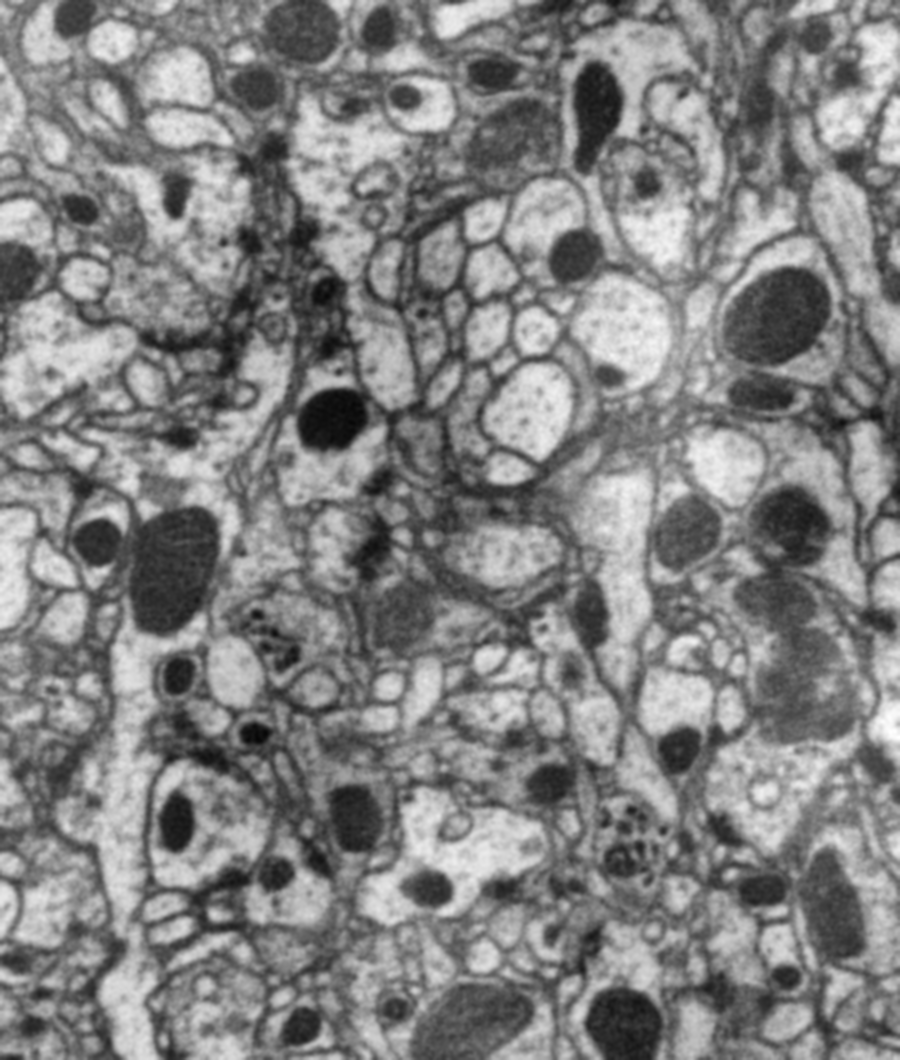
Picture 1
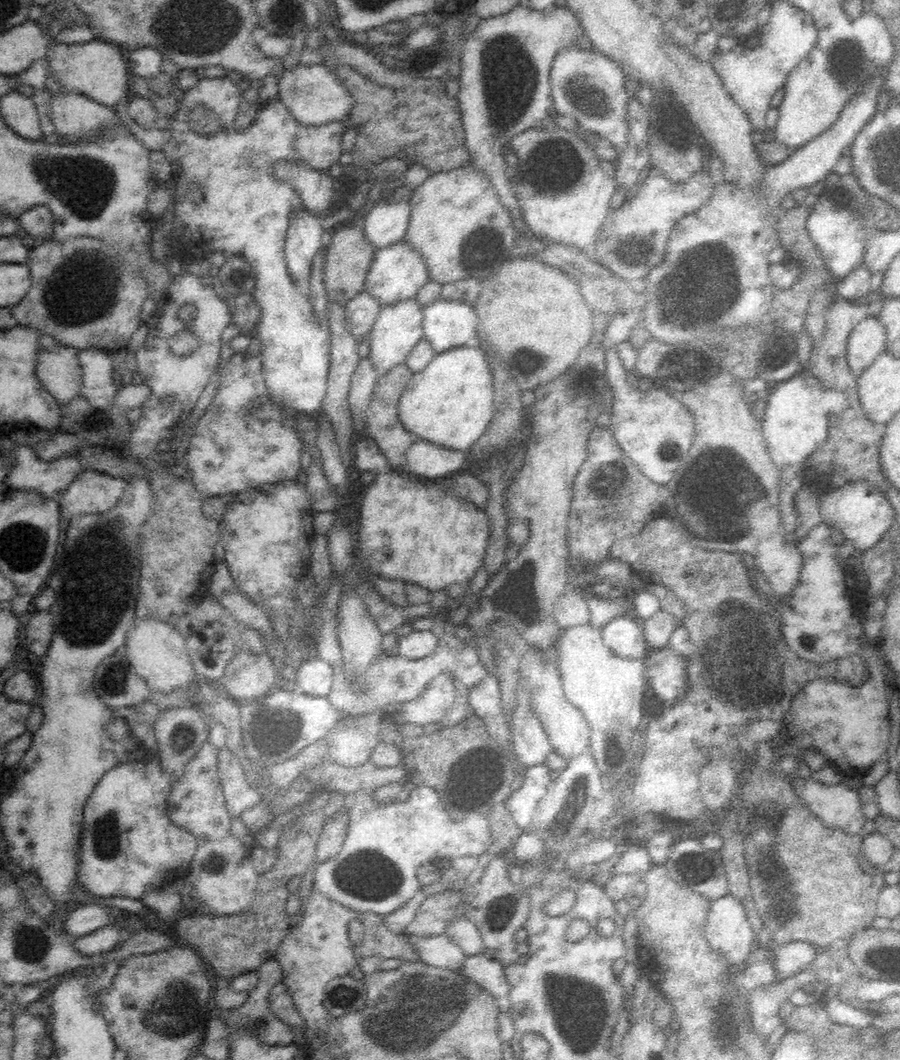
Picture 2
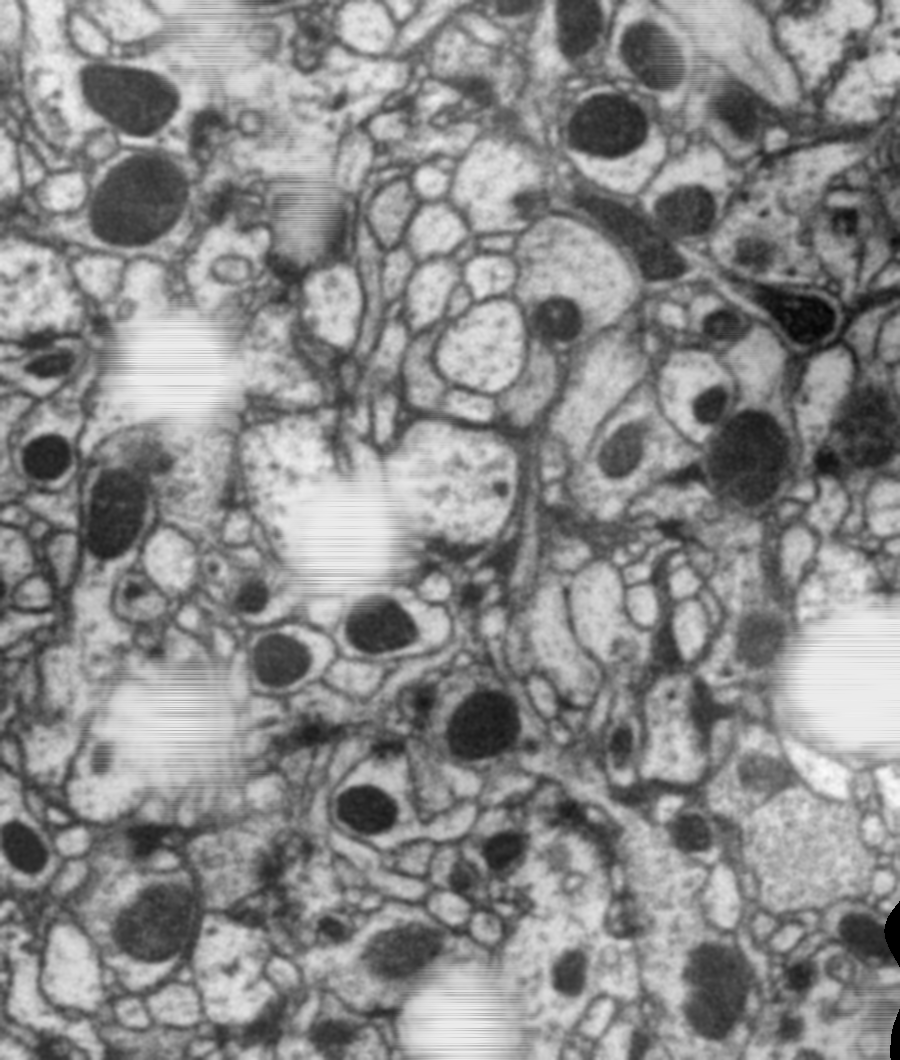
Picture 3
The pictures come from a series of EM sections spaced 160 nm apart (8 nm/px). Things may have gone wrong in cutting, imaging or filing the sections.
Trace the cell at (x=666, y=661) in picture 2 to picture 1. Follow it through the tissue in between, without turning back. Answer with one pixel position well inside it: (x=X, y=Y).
(x=731, y=701)

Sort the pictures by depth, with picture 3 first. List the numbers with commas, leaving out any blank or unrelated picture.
3, 2, 1

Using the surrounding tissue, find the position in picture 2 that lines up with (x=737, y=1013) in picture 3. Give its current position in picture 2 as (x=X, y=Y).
(x=754, y=1040)

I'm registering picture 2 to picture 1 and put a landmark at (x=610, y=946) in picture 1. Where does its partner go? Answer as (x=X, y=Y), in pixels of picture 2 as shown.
(x=553, y=931)

